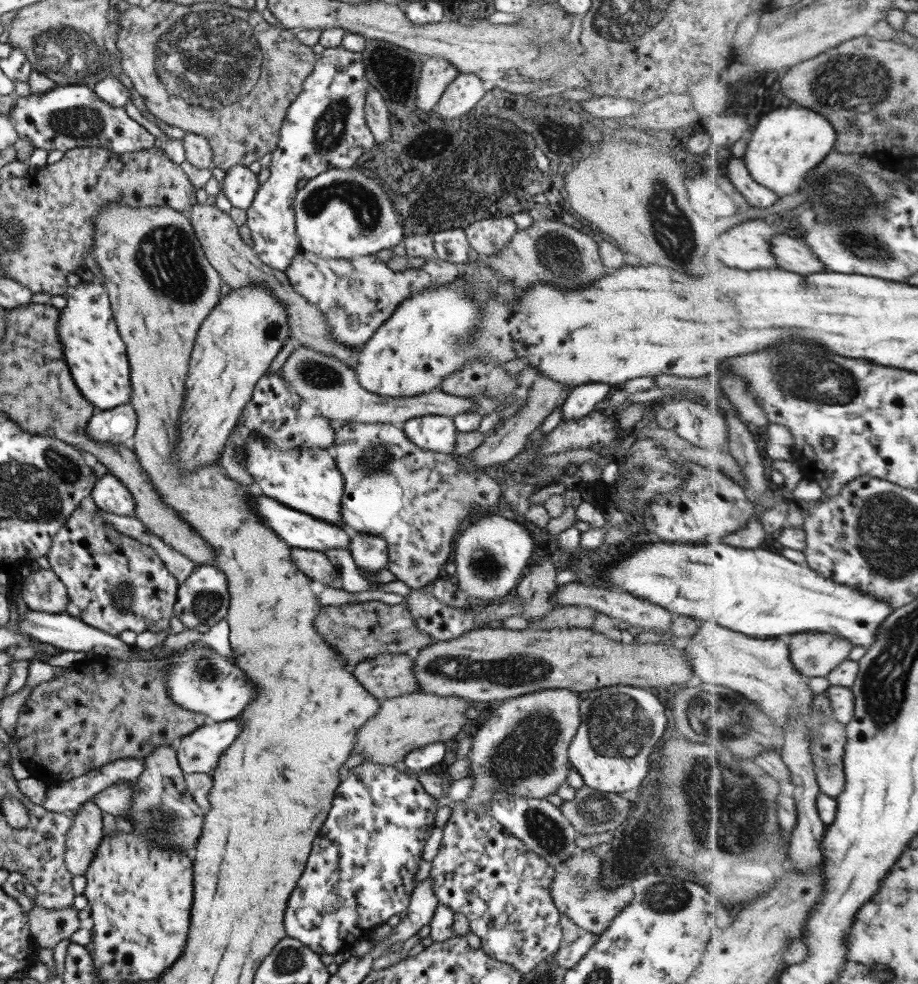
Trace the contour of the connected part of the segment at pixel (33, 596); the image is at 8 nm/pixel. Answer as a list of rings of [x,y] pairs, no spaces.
[[[38,569],[21,582],[26,605],[35,611],[64,613],[70,602],[66,585],[52,569]]]

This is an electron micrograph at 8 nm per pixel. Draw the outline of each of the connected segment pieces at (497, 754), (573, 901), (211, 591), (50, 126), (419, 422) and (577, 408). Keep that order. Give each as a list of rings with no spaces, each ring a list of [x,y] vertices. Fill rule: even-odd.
[[[544,689],[491,703],[490,716],[472,731],[474,742],[470,747],[467,760],[469,760],[469,775],[474,778],[473,788],[466,799],[456,803],[469,806],[474,812],[482,814],[490,813],[490,803],[493,799],[491,796],[495,792],[505,792],[512,797],[518,795],[538,799],[546,799],[550,794],[554,794],[568,776],[568,749],[580,726],[581,701],[576,691]]]
[[[590,849],[571,856],[562,865],[562,871],[555,873],[550,887],[553,901],[561,914],[570,917],[588,933],[602,934],[609,928],[612,919],[634,900],[635,894],[631,885],[606,889],[601,884],[601,875],[597,875],[598,870],[601,870],[601,860]]]
[[[198,565],[178,587],[174,616],[180,619],[186,629],[194,629],[202,623],[212,627],[225,618],[229,605],[230,592],[228,592],[225,574],[214,565]]]
[[[56,85],[44,94],[37,95],[30,92],[28,96],[16,96],[14,106],[7,116],[19,137],[30,138],[35,149],[43,148],[48,151],[66,152],[73,148],[91,146],[107,148],[116,154],[136,153],[137,150],[152,148],[155,141],[155,136],[140,126],[136,120],[132,120],[124,108],[110,106],[110,103],[104,102],[93,89],[86,85]]]
[[[424,415],[411,418],[401,425],[404,434],[424,450],[454,454],[457,430],[453,417]]]
[[[586,383],[570,390],[561,406],[562,421],[577,419],[594,411],[598,402],[610,396],[610,385],[604,383]]]

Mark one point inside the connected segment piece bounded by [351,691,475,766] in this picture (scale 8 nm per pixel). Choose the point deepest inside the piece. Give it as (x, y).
(402, 724)

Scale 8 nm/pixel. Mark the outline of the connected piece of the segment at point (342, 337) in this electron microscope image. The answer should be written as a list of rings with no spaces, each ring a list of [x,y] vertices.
[[[305,250],[296,253],[284,274],[298,294],[301,294],[308,302],[314,303],[321,310],[323,317],[327,318],[327,325],[330,325],[333,339],[338,341],[340,345],[354,347],[355,349],[360,344],[364,346],[365,342],[368,342],[370,337],[378,330],[378,327],[386,322],[386,319],[390,318],[397,306],[411,294],[451,283],[459,277],[454,263],[446,262],[438,257],[427,259],[425,264],[419,268],[408,267],[404,272],[394,272],[386,265],[386,262],[378,259],[375,254],[326,259]]]

